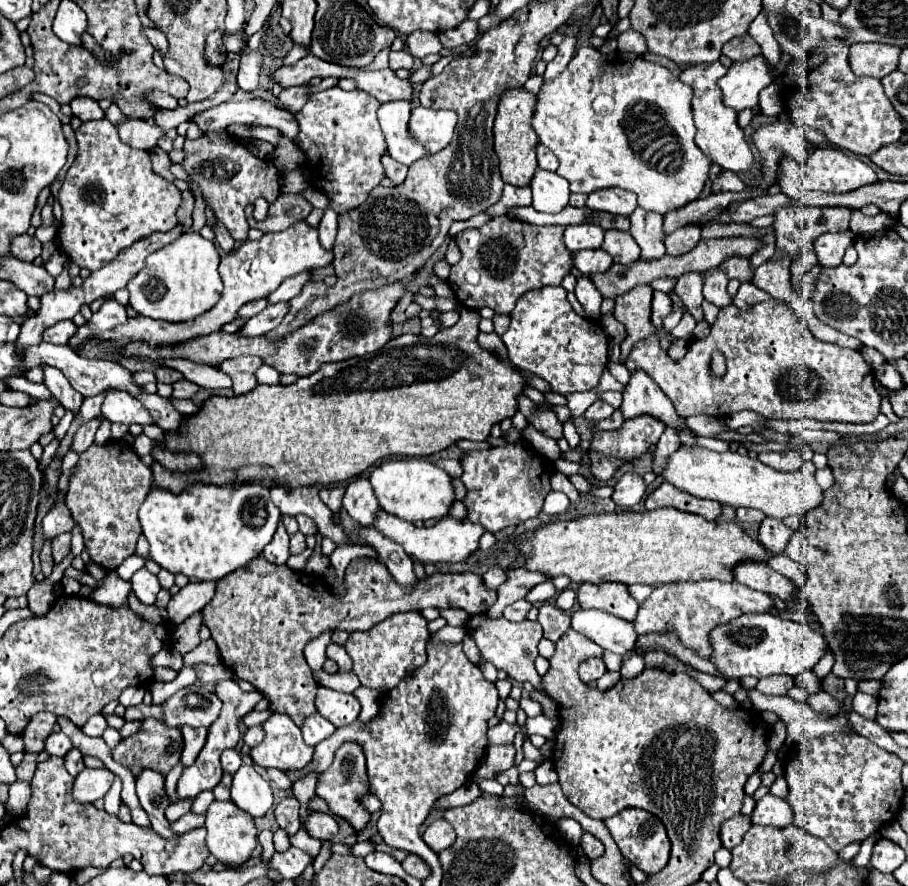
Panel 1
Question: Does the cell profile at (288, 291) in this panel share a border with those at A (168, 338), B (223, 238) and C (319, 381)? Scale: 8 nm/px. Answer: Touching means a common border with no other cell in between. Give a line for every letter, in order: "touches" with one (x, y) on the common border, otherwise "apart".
A: touches (286, 278)
B: apart
C: apart

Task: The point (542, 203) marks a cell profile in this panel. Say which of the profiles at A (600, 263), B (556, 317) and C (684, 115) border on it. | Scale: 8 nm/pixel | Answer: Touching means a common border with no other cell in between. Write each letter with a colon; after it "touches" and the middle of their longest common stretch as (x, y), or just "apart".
A: apart
B: apart
C: touches (565, 179)

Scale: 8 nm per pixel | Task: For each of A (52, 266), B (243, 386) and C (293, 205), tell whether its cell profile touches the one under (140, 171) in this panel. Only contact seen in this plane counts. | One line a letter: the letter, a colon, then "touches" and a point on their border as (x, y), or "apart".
A: touches (64, 252)
B: apart
C: apart

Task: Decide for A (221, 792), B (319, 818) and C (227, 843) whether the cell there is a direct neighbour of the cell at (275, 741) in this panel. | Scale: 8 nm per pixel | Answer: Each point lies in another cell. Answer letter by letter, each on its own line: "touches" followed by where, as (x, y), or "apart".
A: apart
B: apart
C: apart

